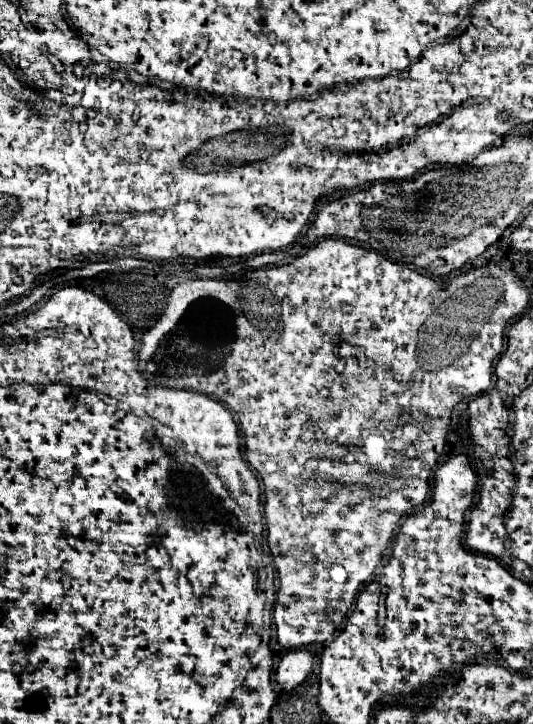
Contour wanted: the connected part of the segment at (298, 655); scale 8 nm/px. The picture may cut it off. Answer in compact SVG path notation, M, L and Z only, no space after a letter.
M295 649L283 655L279 667L277 667L277 683L285 689L291 691L299 683L305 681L309 671L313 669L313 655L307 649Z

